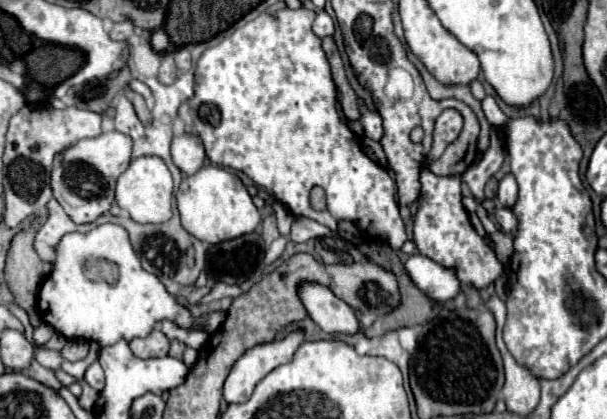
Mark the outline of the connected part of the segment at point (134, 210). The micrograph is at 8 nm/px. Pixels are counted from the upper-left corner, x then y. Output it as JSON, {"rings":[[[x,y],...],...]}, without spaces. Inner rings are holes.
{"rings":[[[153,156],[135,158],[135,160],[131,160],[129,168],[119,176],[115,198],[117,198],[117,204],[123,210],[127,210],[135,222],[141,222],[141,224],[167,222],[171,218],[173,176],[159,156],[157,158],[153,158]]]}

